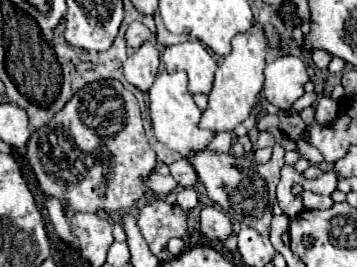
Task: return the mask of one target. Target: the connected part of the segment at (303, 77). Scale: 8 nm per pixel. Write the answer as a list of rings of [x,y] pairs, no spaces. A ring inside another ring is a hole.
[[[288,54],[266,64],[264,76],[262,96],[280,110],[290,110],[290,106],[304,94],[304,86],[310,80],[304,60]]]

